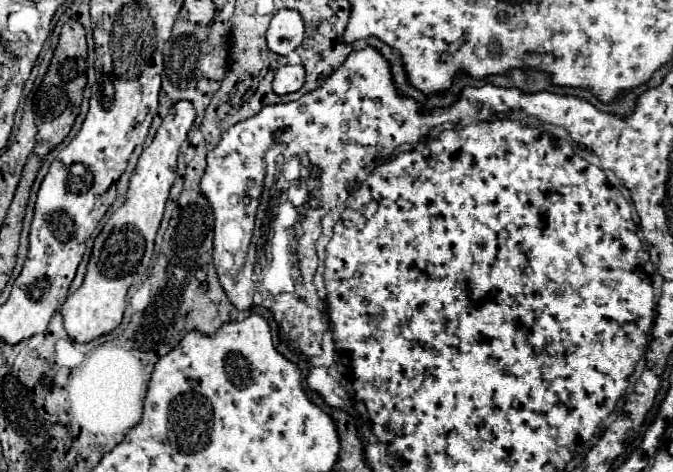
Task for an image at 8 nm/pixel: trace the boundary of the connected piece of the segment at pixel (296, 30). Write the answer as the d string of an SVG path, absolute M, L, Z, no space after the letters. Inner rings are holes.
M280 10L274 14L266 32L268 48L272 52L286 56L302 44L302 38L304 22L296 10Z

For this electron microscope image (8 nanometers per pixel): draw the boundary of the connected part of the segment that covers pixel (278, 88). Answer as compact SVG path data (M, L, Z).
M286 64L282 68L276 70L276 76L274 76L274 92L276 94L290 94L290 92L296 92L300 90L304 84L304 66L302 64Z

